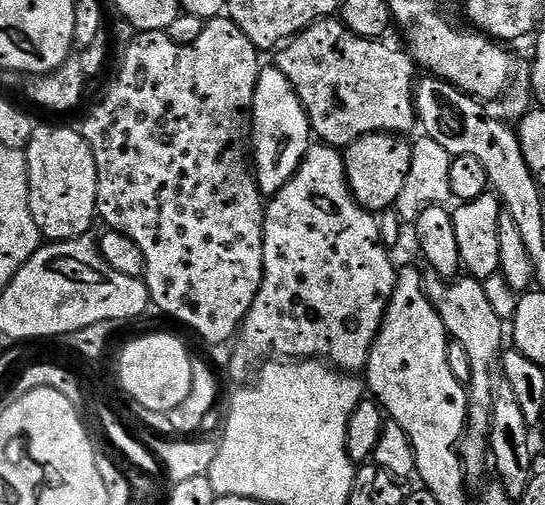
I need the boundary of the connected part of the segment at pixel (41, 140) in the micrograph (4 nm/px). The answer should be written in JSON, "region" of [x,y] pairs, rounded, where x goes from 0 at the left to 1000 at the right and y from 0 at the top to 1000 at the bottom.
{"region":[[[72,244],[44,299],[55,414],[79,469],[92,479],[156,469],[172,436],[176,444],[180,347],[176,313],[169,313],[169,297],[149,259],[141,251],[105,253],[99,246]]]}

